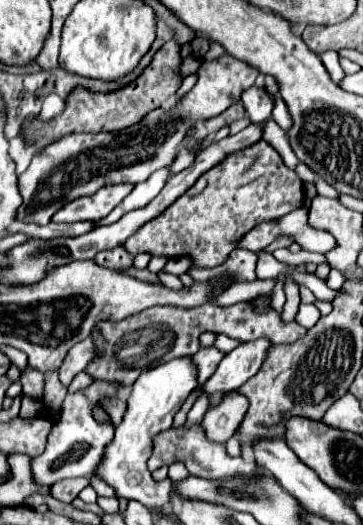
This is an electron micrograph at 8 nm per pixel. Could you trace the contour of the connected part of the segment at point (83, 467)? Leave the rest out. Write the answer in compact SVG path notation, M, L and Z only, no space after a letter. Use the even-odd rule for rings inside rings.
M94 381L86 391L80 393L68 393L62 409L60 419L54 421L52 431L48 435L46 451L30 461L32 479L40 487L52 487L54 483L70 477L92 477L96 467L100 465L104 457L106 445L114 437L114 427L110 423L96 423L92 417L92 405L100 403L100 397L114 397L118 393L116 385L108 385L106 381Z

